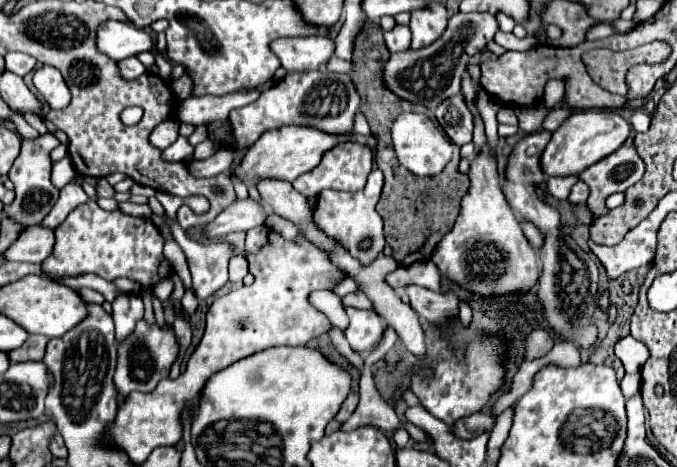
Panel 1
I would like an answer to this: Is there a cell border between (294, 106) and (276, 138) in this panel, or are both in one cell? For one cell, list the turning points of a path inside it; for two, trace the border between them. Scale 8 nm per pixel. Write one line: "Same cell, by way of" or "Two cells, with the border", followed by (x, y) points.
Two cells, with the border (248, 148), (251, 148), (253, 143), (256, 143), (263, 133), (287, 125), (313, 126), (321, 131), (332, 134), (353, 132)

